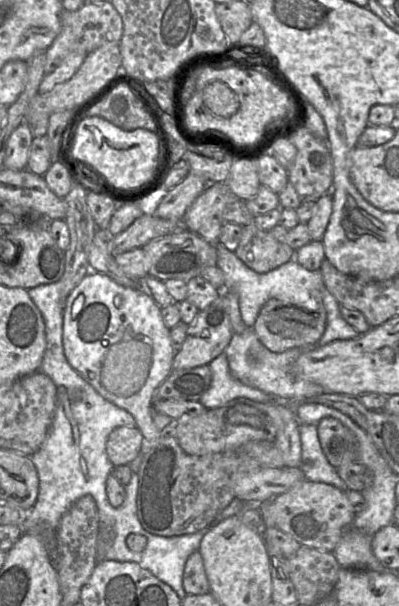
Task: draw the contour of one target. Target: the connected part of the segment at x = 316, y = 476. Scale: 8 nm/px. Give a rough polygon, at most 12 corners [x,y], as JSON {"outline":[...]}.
{"outline":[[299,425],[305,480],[347,487],[324,455],[317,425]]}

